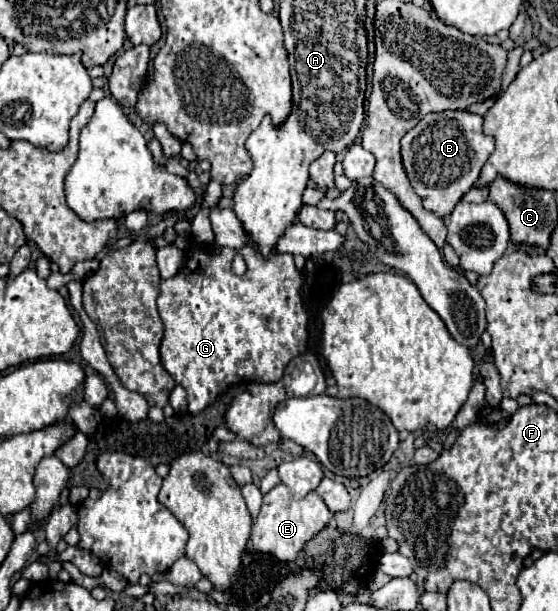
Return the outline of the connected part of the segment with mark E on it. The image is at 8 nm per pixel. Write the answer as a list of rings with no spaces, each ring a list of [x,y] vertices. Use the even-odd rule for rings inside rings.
[[[277,484],[263,496],[261,512],[253,522],[251,544],[257,552],[273,554],[283,562],[295,562],[303,546],[329,524],[331,516],[333,512],[325,506],[325,502],[315,492],[307,494],[303,500],[293,500],[289,488],[285,484]]]

